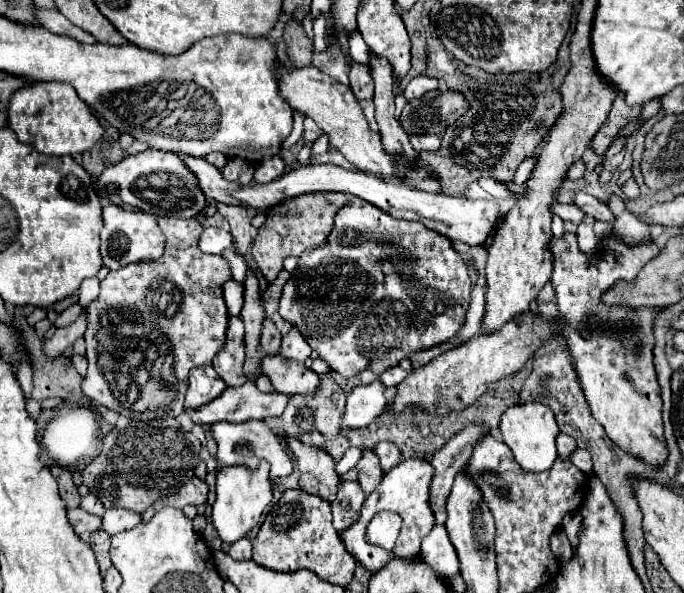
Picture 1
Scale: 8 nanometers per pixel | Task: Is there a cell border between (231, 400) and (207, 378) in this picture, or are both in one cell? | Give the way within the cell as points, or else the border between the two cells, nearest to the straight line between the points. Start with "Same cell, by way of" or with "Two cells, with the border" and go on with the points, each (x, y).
Two cells, with the border (192, 411), (197, 411), (209, 405), (212, 401), (217, 400), (228, 387)

